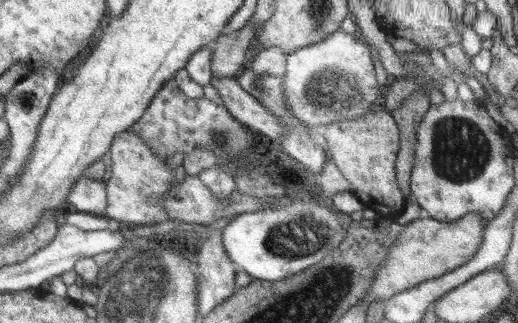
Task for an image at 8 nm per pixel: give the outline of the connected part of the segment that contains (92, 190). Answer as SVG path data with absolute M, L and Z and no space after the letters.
M80 178L76 186L72 186L72 192L68 194L70 206L76 208L80 214L90 214L90 216L104 216L106 212L106 184L104 180L90 180L90 178Z

